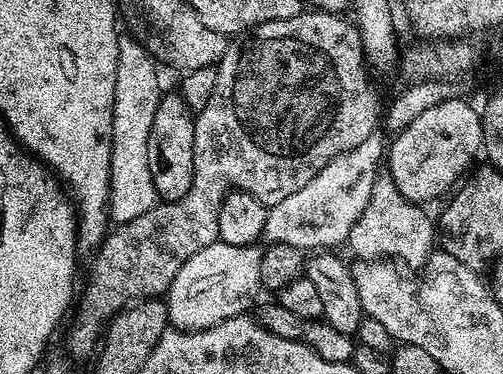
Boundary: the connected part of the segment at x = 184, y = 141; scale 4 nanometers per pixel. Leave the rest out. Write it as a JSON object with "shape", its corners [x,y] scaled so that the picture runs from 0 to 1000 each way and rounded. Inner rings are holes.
{"shape":[[[352,243],[338,246],[332,257],[328,249],[310,283],[310,305],[294,369],[294,444],[302,455],[302,487],[316,537],[356,535],[366,529],[366,519],[374,519],[386,473],[386,310],[364,257]]]}

